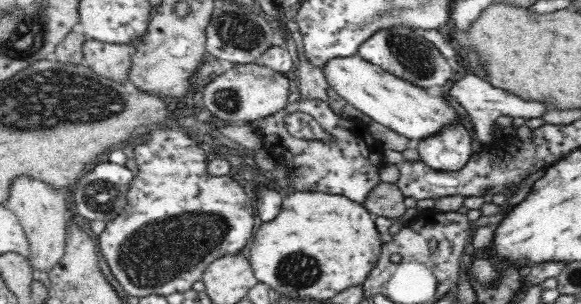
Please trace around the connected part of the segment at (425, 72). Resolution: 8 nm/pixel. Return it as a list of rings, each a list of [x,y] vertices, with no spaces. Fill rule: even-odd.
[[[396,25],[390,29],[376,31],[358,47],[357,54],[364,60],[380,66],[386,72],[392,73],[395,77],[407,80],[421,88],[427,89],[435,85],[443,87],[452,74],[447,58],[438,48],[423,34],[406,25]]]

